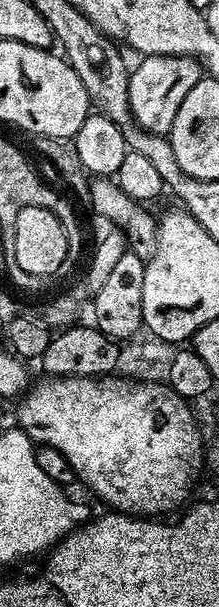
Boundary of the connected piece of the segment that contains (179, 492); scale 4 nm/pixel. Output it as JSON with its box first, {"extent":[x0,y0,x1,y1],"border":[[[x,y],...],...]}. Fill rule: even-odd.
{"extent":[17,375,203,519],"border":[[[121,375],[50,377],[45,380],[40,382],[39,385],[37,382],[21,398],[20,404],[22,406],[18,409],[17,424],[26,430],[31,441],[39,446],[47,445],[48,448],[63,453],[66,456],[67,463],[74,468],[75,475],[106,504],[106,507],[139,519],[158,519],[163,516],[165,509],[170,509],[170,505],[178,505],[178,501],[182,501],[182,497],[186,497],[186,489],[190,489],[190,481],[194,481],[194,441],[199,441],[203,437],[199,418],[196,413],[194,417],[193,411],[190,410],[191,402],[187,398],[171,389],[169,384],[156,381],[131,381]]]}

